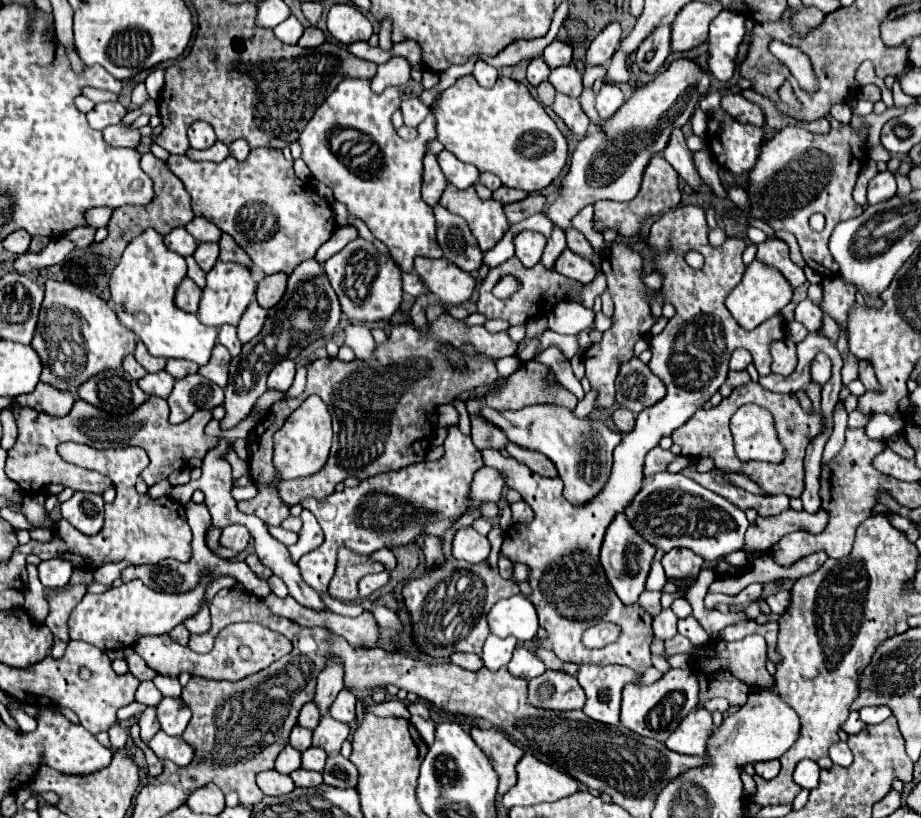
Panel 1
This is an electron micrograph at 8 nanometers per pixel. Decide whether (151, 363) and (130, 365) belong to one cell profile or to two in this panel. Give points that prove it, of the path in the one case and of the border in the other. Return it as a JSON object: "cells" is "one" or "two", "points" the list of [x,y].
{"cells":"two","points":[[134,355],[134,358],[136,358],[136,360],[146,369],[147,373]]}

